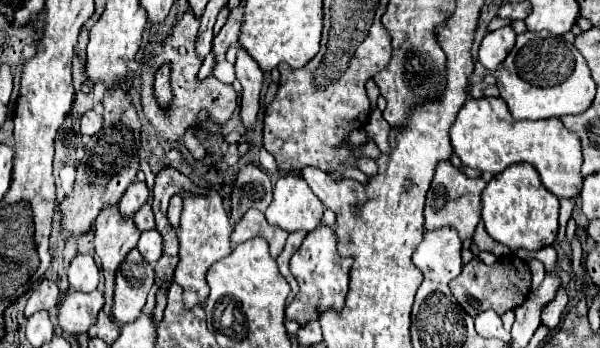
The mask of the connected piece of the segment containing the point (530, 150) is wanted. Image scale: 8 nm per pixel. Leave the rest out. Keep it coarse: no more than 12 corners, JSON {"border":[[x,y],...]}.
{"border":[[470,98],[450,138],[468,168],[528,162],[558,198],[582,188],[580,138]]}

